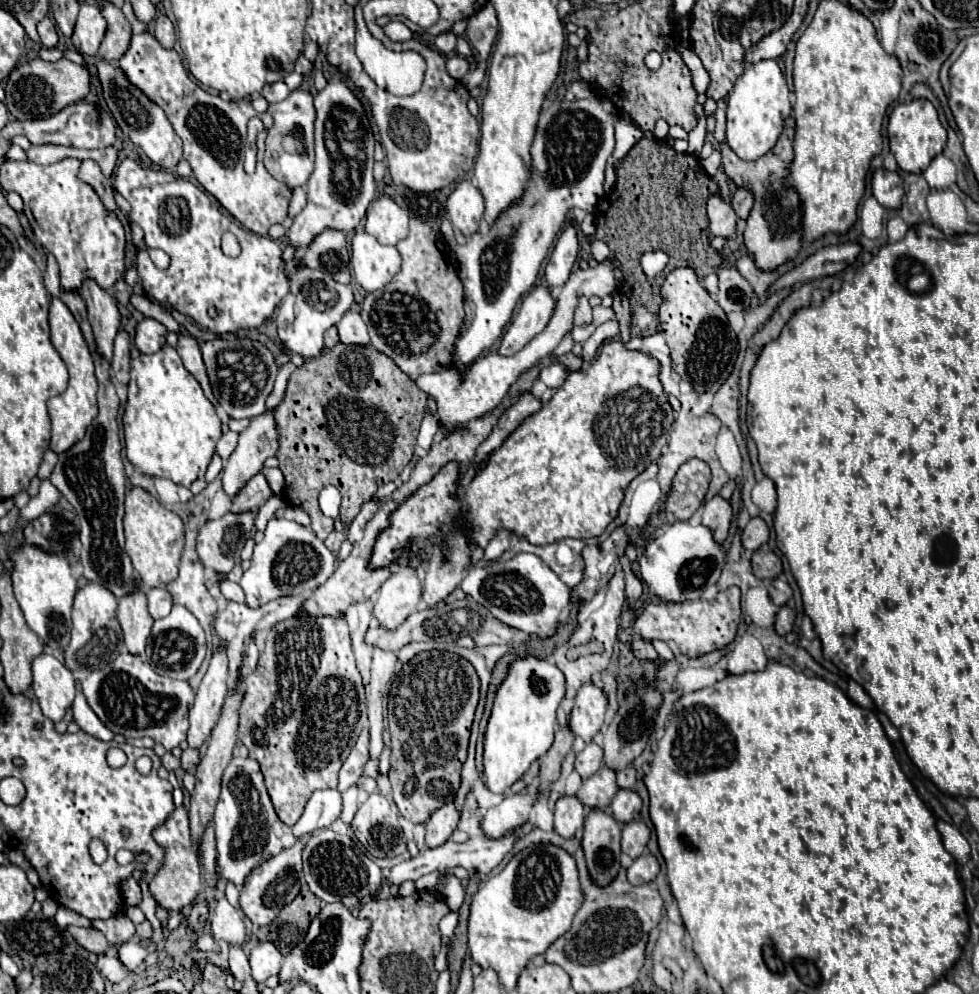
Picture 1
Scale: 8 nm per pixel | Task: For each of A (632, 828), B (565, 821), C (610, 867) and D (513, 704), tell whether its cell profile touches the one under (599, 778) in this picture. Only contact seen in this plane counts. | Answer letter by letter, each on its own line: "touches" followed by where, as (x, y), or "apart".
A: apart
B: touches (581, 802)
C: touches (599, 807)
D: apart

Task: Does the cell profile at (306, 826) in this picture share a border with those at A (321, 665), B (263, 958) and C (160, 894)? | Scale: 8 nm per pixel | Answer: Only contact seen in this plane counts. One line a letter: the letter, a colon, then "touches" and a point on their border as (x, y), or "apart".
A: touches (308, 800)
B: apart
C: apart

